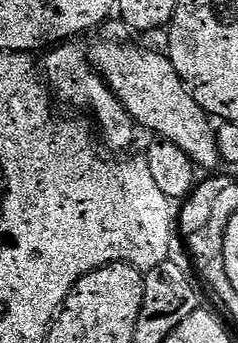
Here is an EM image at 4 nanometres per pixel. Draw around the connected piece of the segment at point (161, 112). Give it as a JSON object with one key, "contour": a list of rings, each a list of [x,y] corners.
{"contour":[[[98,43],[94,47],[92,66],[139,128],[147,127],[159,140],[184,149],[190,160],[206,173],[219,166],[216,131],[213,126],[210,128],[211,116],[191,97],[190,90],[182,84],[163,52],[161,55],[158,51],[125,47],[122,43]]]}

